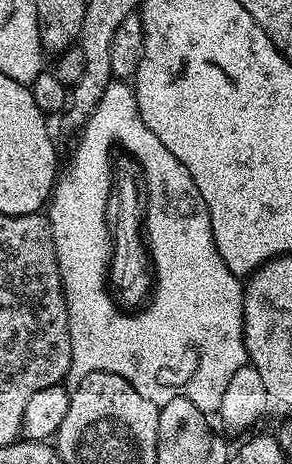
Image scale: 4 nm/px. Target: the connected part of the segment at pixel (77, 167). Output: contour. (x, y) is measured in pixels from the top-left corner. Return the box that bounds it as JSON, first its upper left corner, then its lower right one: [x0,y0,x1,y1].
[48,102,248,416]

